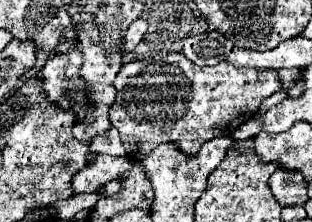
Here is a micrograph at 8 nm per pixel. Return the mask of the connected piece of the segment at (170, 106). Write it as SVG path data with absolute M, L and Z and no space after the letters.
M183 53L155 55L139 61L131 61L121 67L115 79L117 99L109 111L111 125L119 131L125 149L131 159L151 151L161 143L177 143L185 155L197 155L201 145L215 137L231 137L233 129L253 119L261 101L279 91L281 81L273 69L249 69L235 67L231 63L219 63L215 67L197 67Z

